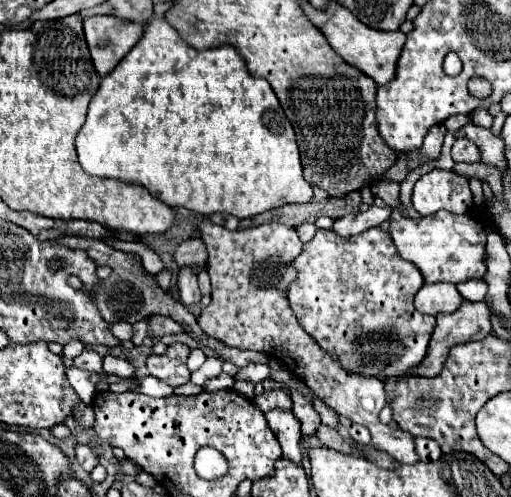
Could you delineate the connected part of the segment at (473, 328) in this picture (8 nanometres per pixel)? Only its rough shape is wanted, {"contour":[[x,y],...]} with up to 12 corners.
{"contour":[[465,300],[437,316],[427,356],[413,370],[433,378],[453,346],[491,334],[491,306]]}

